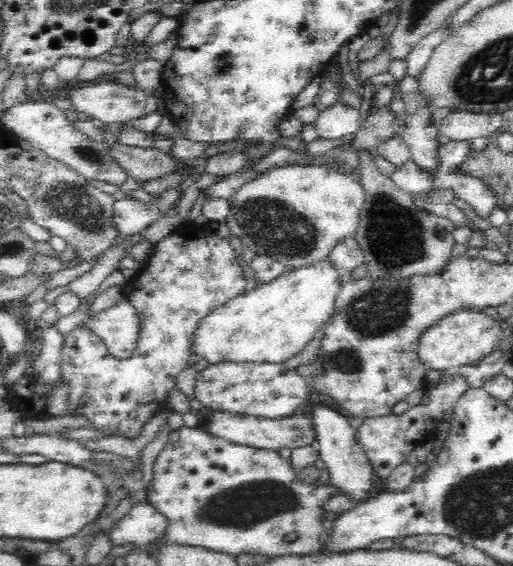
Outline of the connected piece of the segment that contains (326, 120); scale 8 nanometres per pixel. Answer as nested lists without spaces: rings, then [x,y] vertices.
[[[334,102],[326,110],[319,112],[314,122],[315,131],[320,138],[339,139],[348,134],[355,134],[360,128],[366,111],[358,111],[344,103]]]

